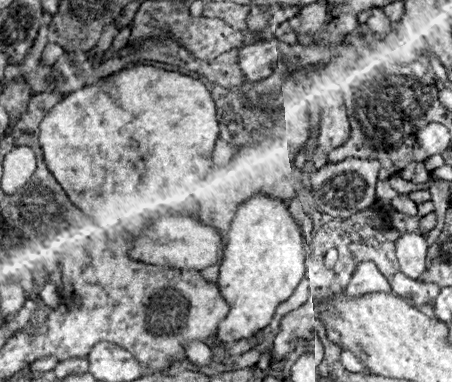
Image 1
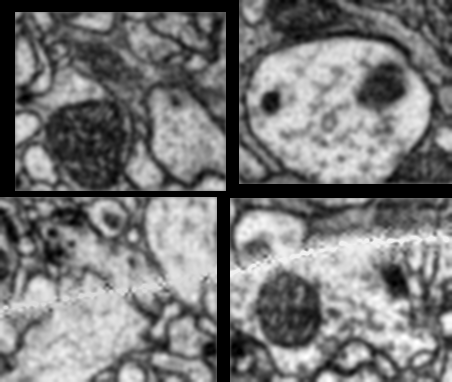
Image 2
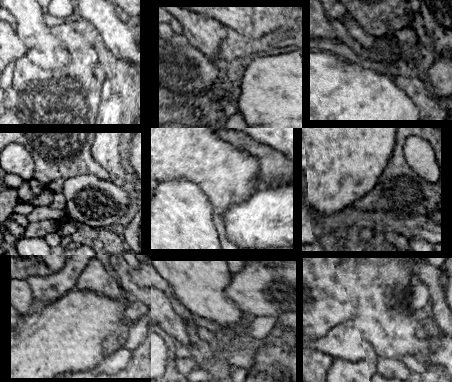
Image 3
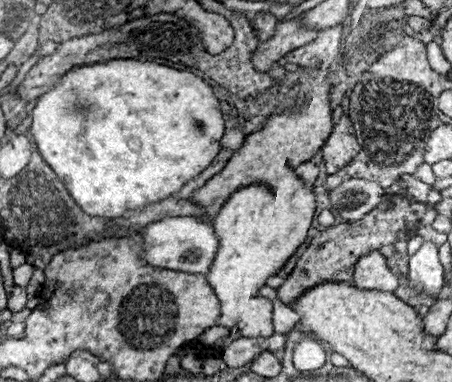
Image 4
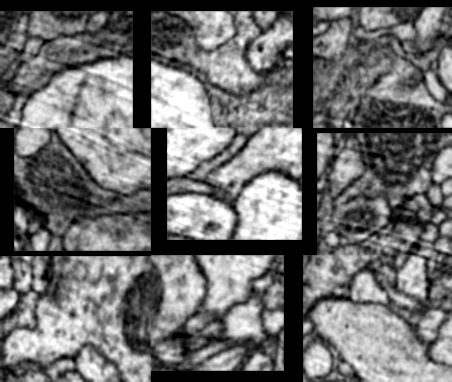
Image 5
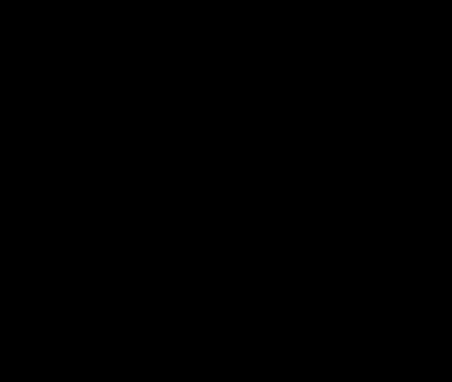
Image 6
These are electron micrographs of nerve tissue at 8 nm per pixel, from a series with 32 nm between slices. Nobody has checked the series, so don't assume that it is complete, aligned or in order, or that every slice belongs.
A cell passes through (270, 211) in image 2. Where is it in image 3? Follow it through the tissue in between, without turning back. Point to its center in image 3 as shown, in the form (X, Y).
(274, 220)

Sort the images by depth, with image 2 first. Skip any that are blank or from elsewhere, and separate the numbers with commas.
2, 4, 5, 1, 3

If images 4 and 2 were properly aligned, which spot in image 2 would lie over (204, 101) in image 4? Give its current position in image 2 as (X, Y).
(265, 75)

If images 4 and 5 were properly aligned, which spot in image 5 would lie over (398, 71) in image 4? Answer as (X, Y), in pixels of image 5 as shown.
(398, 95)

